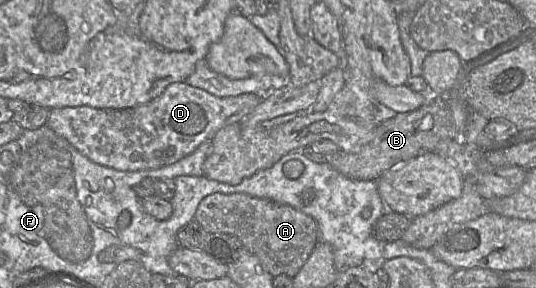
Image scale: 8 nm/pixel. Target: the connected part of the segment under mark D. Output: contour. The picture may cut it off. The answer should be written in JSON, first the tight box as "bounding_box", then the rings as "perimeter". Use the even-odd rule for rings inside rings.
{"bounding_box":[46,81,265,171],"perimeter":[[[183,81],[169,85],[159,97],[149,103],[133,108],[99,109],[78,106],[51,109],[46,125],[96,164],[118,171],[151,170],[179,161],[192,153],[200,144],[212,139],[212,136],[223,127],[239,123],[261,103],[263,96],[265,95],[250,93],[216,97]]]}

